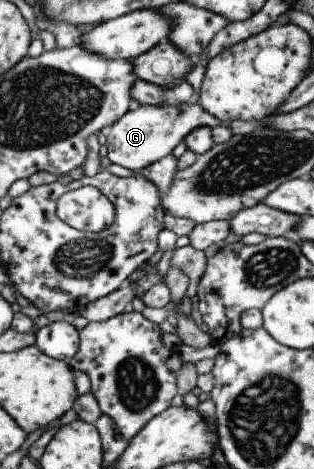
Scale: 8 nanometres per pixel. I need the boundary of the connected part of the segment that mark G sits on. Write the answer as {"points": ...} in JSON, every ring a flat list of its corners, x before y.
{"points":[[195,100,190,103,179,105,139,105,132,108,123,118,120,118,113,126,105,132,107,135,108,154,107,159,111,163,129,168,132,171,140,171,142,168,157,162,163,156,170,154,171,150,183,139,187,138,189,132,197,127,209,127,212,129,217,125,224,124,233,135,246,135,257,127,266,126,273,115,263,121,229,121,222,123,215,116,204,111]]}

